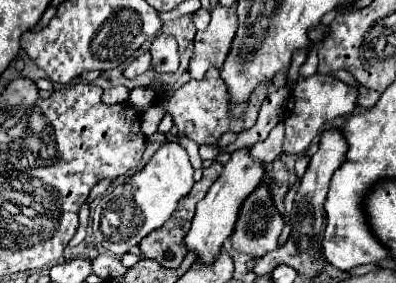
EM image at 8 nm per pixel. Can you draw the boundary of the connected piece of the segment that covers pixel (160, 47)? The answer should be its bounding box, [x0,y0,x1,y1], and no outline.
[150,35,180,73]

